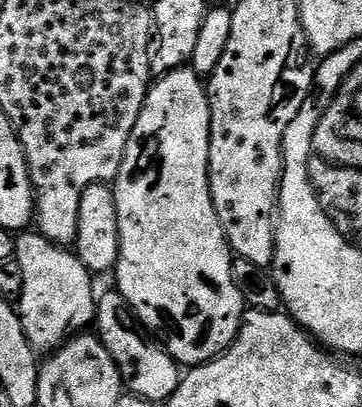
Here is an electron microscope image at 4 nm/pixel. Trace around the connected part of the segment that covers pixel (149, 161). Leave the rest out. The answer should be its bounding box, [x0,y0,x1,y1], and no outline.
[114,67,246,367]

